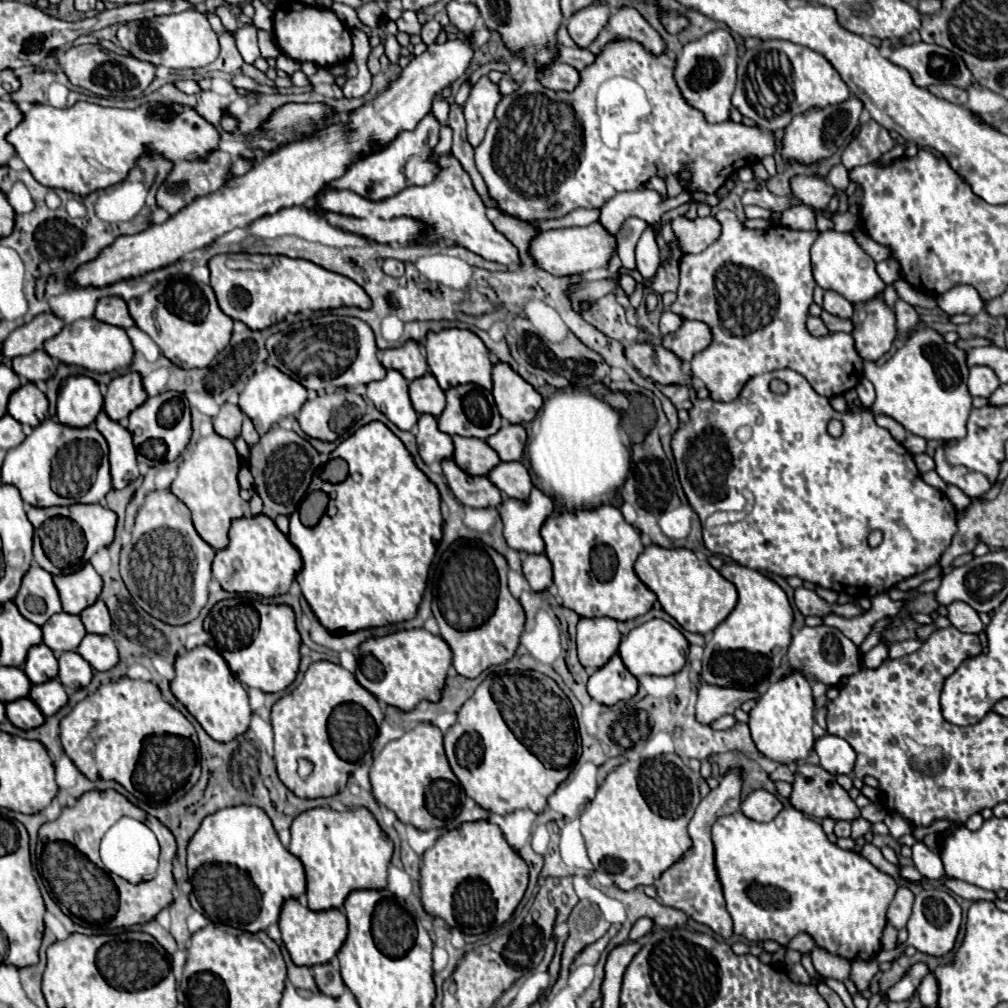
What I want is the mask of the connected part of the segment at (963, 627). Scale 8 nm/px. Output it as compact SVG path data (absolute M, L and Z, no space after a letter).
M956 601L956 603L950 603L948 607L948 621L958 629L958 631L964 631L964 633L980 633L984 629L978 613L968 607L968 603L964 601Z

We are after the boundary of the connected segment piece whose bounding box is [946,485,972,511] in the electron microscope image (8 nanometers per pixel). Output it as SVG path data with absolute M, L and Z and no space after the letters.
M948 485L946 487L946 495L948 495L948 499L954 503L954 507L960 511L960 509L966 509L968 505L970 505L970 497L964 493L964 491L960 491L956 485Z

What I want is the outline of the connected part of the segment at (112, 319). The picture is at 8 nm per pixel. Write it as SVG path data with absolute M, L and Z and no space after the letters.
M116 295L98 299L94 317L98 321L104 321L104 323L110 323L110 325L116 325L116 327L122 327L122 329L128 329L128 327L134 325L134 319L128 313L126 301L122 297L116 297Z

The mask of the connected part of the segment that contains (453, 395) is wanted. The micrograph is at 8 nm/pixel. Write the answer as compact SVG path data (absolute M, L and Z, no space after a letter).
M474 383L456 385L446 391L446 407L438 419L440 431L444 431L448 435L488 439L490 435L494 435L500 429L500 425L502 425L502 417L496 409L496 403L494 403L494 397L490 391L486 391Z

